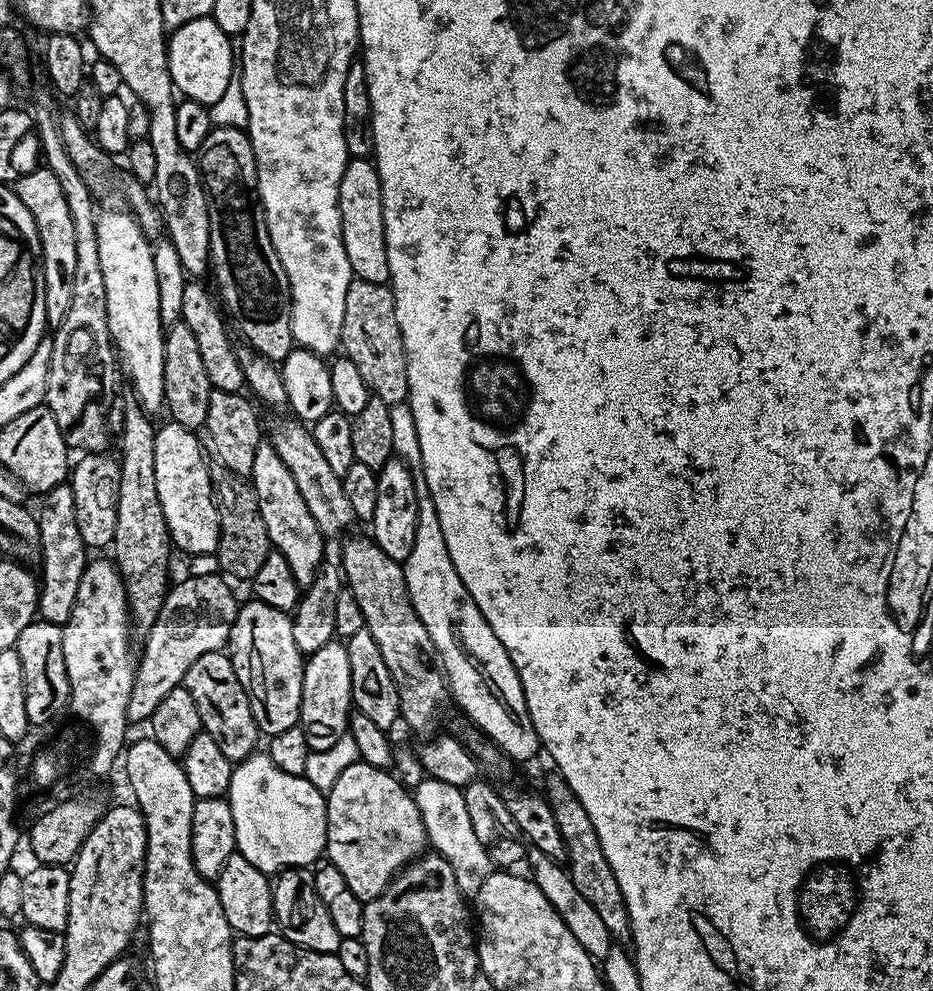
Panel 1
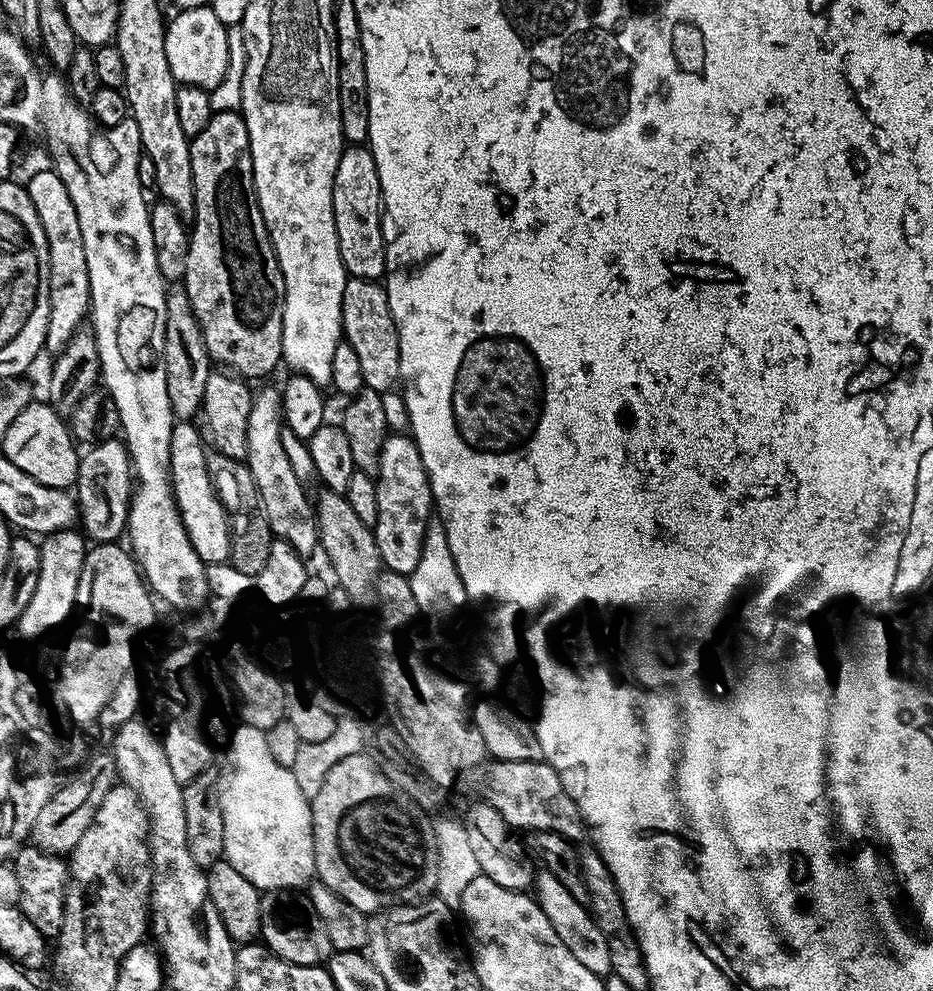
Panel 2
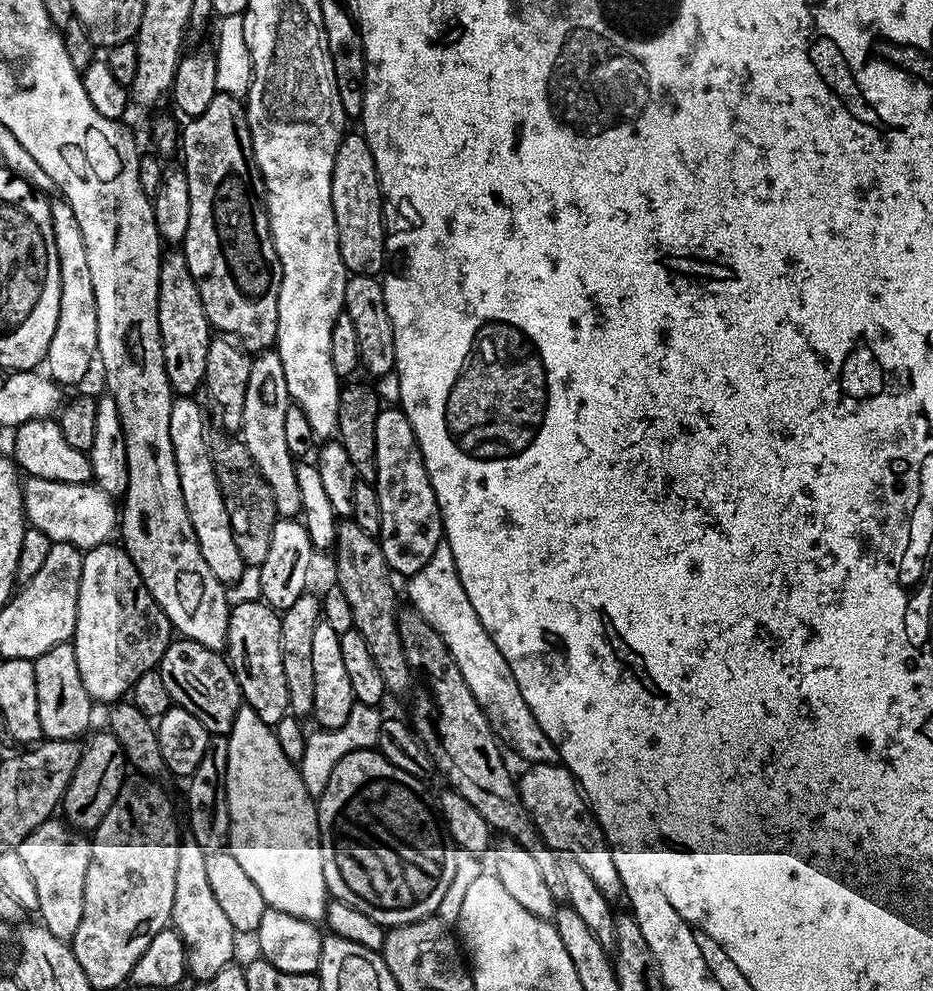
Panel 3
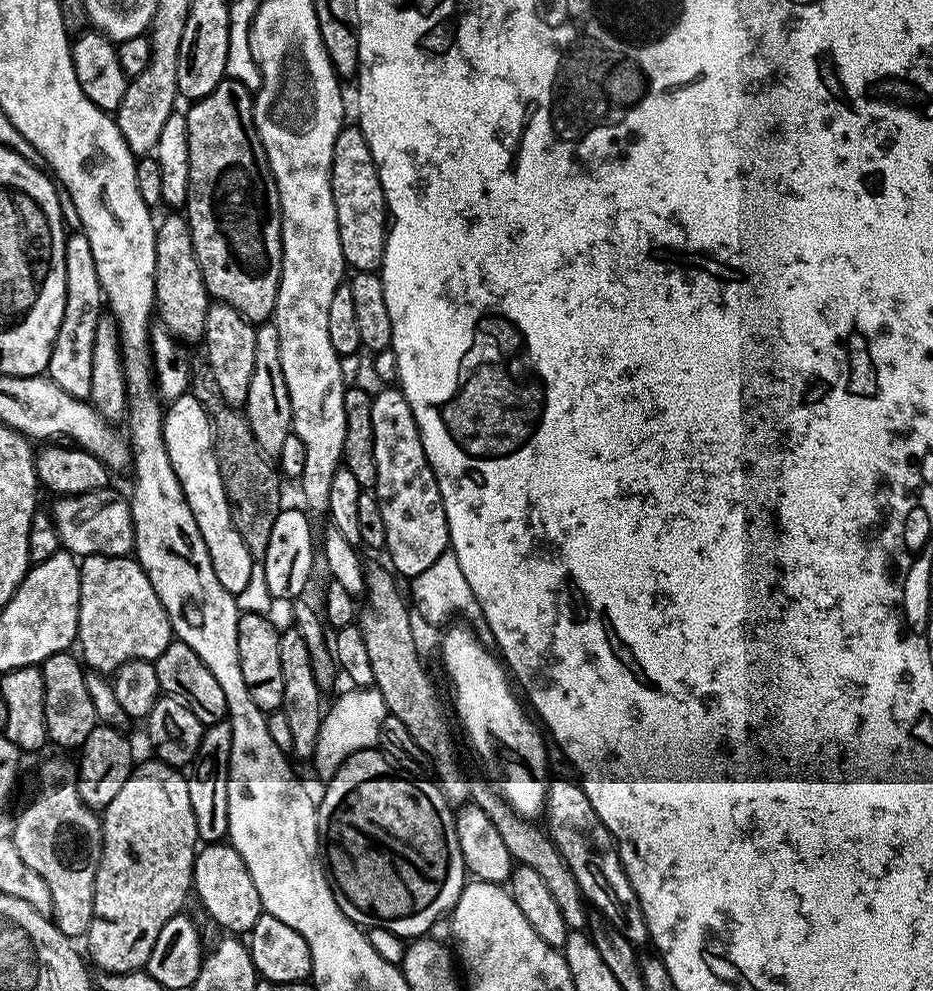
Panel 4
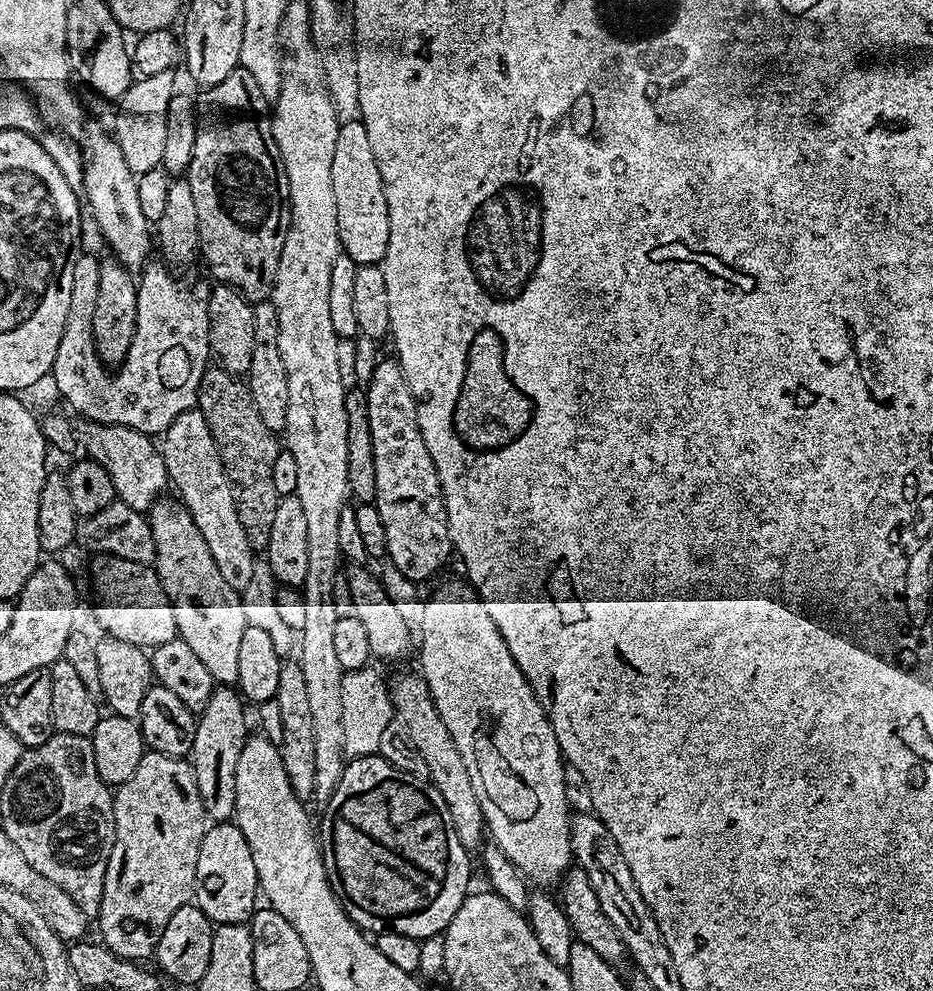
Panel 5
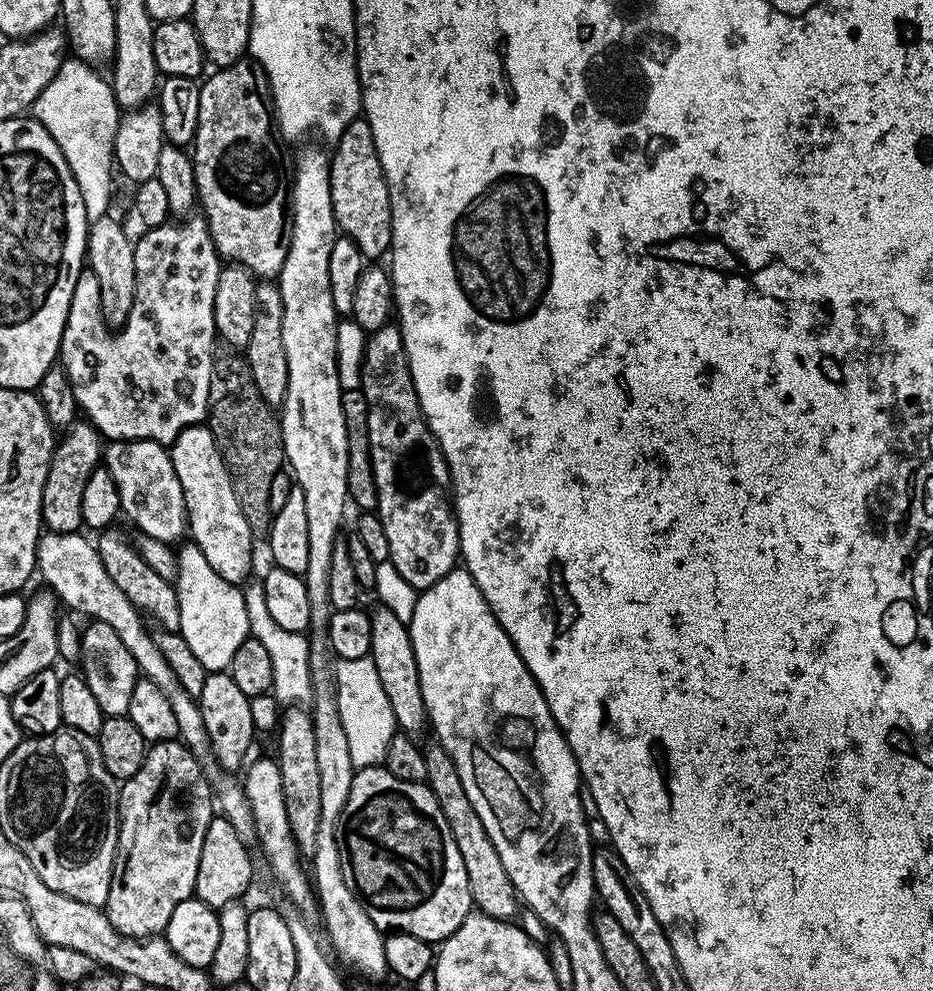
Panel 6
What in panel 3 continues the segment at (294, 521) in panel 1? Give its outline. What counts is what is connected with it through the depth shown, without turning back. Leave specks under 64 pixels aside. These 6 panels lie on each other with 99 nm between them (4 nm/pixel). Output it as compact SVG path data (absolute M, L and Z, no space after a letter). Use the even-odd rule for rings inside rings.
M275 350L259 353L252 362L250 382L246 382L246 406L242 406L242 426L238 435L243 440L246 450L250 450L250 458L254 458L262 478L266 478L270 490L276 496L277 513L284 518L296 518L301 515L300 491L296 477L297 461L293 457L290 446L286 446L286 410L289 406L290 397L286 386L286 370L282 370L280 353Z

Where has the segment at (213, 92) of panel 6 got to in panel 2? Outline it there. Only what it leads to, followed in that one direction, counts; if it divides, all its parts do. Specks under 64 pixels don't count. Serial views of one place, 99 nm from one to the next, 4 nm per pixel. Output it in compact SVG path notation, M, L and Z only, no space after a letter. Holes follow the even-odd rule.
M239 111L213 112L210 122L206 122L206 130L202 134L191 137L190 140L190 170L194 170L194 198L196 199L196 215L190 221L190 235L188 238L188 253L186 254L186 270L182 287L190 298L190 306L194 306L194 314L204 332L204 340L208 343L209 353L215 354L217 365L241 377L264 376L275 370L283 361L282 352L282 314L285 306L285 280L282 270L276 261L276 251L268 237L268 231L262 218L262 210L258 206L258 198L254 190L254 170L252 169L252 155L250 154L250 138L246 130L246 122Z

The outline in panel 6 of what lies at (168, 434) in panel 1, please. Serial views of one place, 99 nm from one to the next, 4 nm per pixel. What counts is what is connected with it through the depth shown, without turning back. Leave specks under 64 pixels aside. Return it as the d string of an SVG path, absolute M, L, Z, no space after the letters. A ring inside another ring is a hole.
M204 424L183 428L171 444L170 451L174 474L178 474L178 482L182 482L191 543L200 547L202 554L206 554L206 562L210 562L210 566L214 566L214 570L218 570L226 582L243 585L252 572L254 537L250 526L246 526L246 518L242 518L232 479L214 434Z

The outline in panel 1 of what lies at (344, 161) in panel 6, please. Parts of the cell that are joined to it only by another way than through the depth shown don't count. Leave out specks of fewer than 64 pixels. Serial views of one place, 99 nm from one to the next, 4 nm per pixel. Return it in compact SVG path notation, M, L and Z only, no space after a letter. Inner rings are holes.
M349 159L342 174L342 182L338 186L338 210L342 226L342 246L346 246L346 258L350 262L353 277L375 284L388 284L390 262L386 254L382 182L371 159Z

